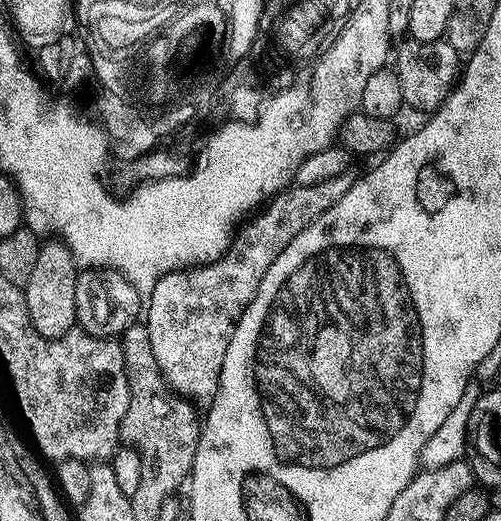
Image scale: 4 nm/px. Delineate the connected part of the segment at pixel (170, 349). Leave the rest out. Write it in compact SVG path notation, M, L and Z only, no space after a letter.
M349 169L318 185L291 185L269 200L253 218L243 222L237 232L236 243L237 246L255 247L262 254L262 264L256 271L252 260L230 259L231 256L225 254L214 263L173 271L156 281L156 289L152 289L144 307L144 322L148 341L152 341L156 365L162 370L162 377L171 391L195 404L209 404L218 392L220 369L224 365L224 353L228 353L234 327L252 297L256 297L260 281L264 281L264 273L268 273L272 261L288 249L288 241L292 241L296 233L316 221L316 217L336 205L336 201L352 189L355 178L355 172Z

